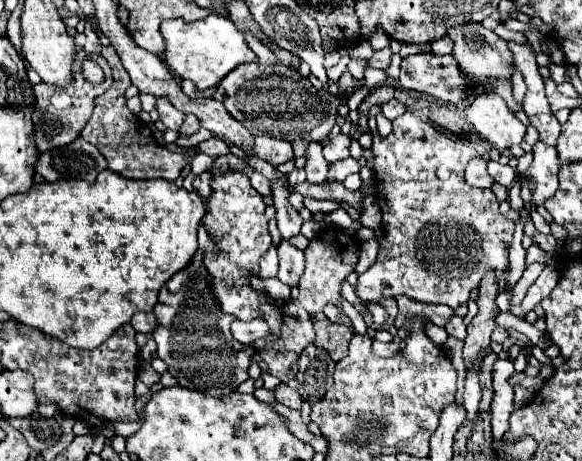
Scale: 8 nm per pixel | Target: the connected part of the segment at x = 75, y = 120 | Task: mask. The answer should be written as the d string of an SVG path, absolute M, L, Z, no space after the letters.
M78 49L78 55L74 57L74 67L72 67L72 71L76 73L76 79L74 79L74 83L70 83L70 87L50 87L46 83L34 85L36 105L34 105L32 121L34 121L34 131L36 131L34 141L36 141L36 147L40 153L72 143L80 135L80 131L84 129L84 125L90 117L90 107L86 107L84 103L94 103L94 99L98 95L102 95L106 91L106 87L112 83L112 73L108 73L102 87L92 87L82 77L82 61L84 59L88 59L88 53L84 49Z

